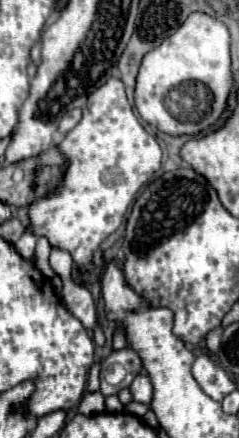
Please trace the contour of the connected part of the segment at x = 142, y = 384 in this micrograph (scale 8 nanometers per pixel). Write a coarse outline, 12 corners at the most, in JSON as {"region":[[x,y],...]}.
{"region":[[138,374],[130,386],[134,402],[152,402],[152,382]]}

